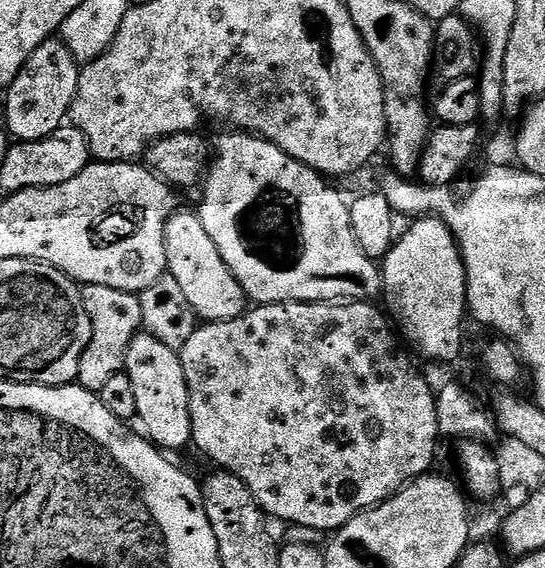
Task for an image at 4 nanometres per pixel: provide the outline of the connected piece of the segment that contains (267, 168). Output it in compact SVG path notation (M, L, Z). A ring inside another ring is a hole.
M236 130L225 131L225 136L220 136L214 144L214 155L210 160L210 167L203 181L204 197L200 200L198 215L202 226L206 226L206 234L210 234L214 246L218 246L218 254L222 254L222 262L230 266L230 274L238 278L242 286L245 297L257 305L262 304L282 304L285 302L368 302L373 298L379 297L382 292L382 272L378 267L377 261L366 258L354 238L354 230L350 226L349 201L343 200L334 189L331 188L329 181L321 176L319 172L312 168L307 168L305 164L299 164L290 154L283 152L278 146L274 146L269 140L262 140L259 136L251 134L241 134Z

